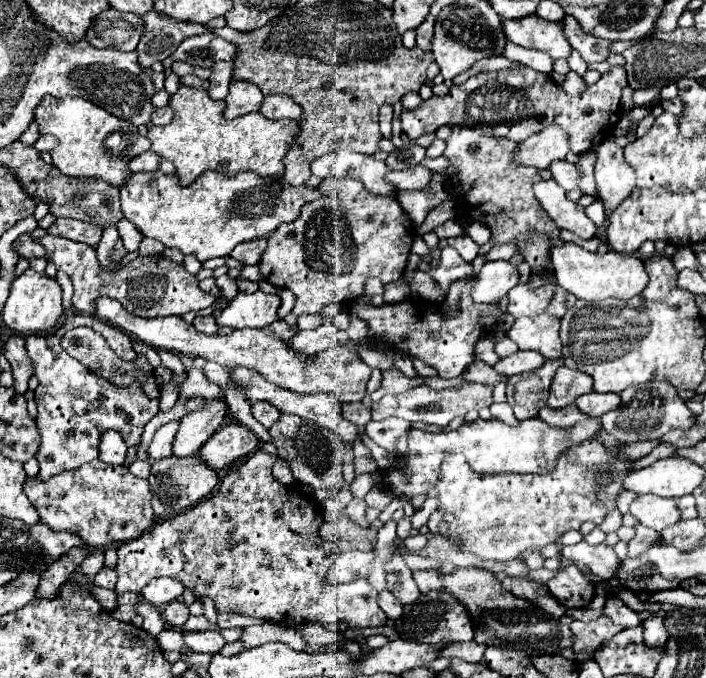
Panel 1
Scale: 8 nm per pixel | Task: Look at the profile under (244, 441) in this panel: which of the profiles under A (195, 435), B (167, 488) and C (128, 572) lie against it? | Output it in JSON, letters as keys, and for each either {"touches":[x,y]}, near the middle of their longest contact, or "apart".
{"A":{"touches":[211,436]},"B":{"touches":[205,462]},"C":{"touches":[242,458]}}

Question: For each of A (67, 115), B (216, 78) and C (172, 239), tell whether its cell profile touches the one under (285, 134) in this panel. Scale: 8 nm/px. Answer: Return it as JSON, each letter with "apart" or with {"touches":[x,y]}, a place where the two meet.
{"A":{"touches":[149,142]},"B":{"touches":[213,98]},"C":{"touches":[224,174]}}

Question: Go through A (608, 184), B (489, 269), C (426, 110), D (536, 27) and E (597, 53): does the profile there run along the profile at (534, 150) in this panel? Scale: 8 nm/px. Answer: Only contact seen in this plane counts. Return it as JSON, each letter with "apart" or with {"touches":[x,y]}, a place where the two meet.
{"A":"apart","B":"apart","C":{"touches":[549,125]},"D":"apart","E":"apart"}

